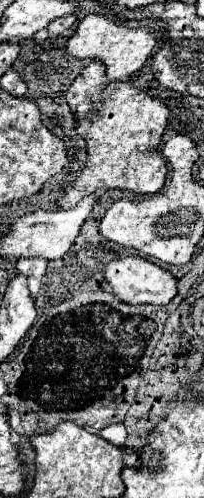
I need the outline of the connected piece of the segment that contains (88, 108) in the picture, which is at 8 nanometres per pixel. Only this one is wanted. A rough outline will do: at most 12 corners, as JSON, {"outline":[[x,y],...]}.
{"outline":[[91,62],[65,98],[87,162],[57,208],[163,188],[167,106]]}

